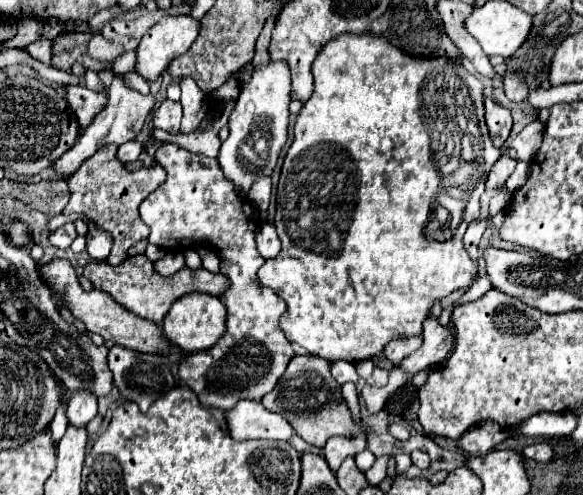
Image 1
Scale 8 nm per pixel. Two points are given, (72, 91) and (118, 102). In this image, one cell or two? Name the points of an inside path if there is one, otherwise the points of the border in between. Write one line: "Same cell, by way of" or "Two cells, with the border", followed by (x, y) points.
Two cells, with the border (80, 131), (86, 129), (86, 127), (91, 124), (91, 120), (95, 118), (97, 114), (100, 114), (104, 110), (104, 107), (107, 107), (108, 94)

